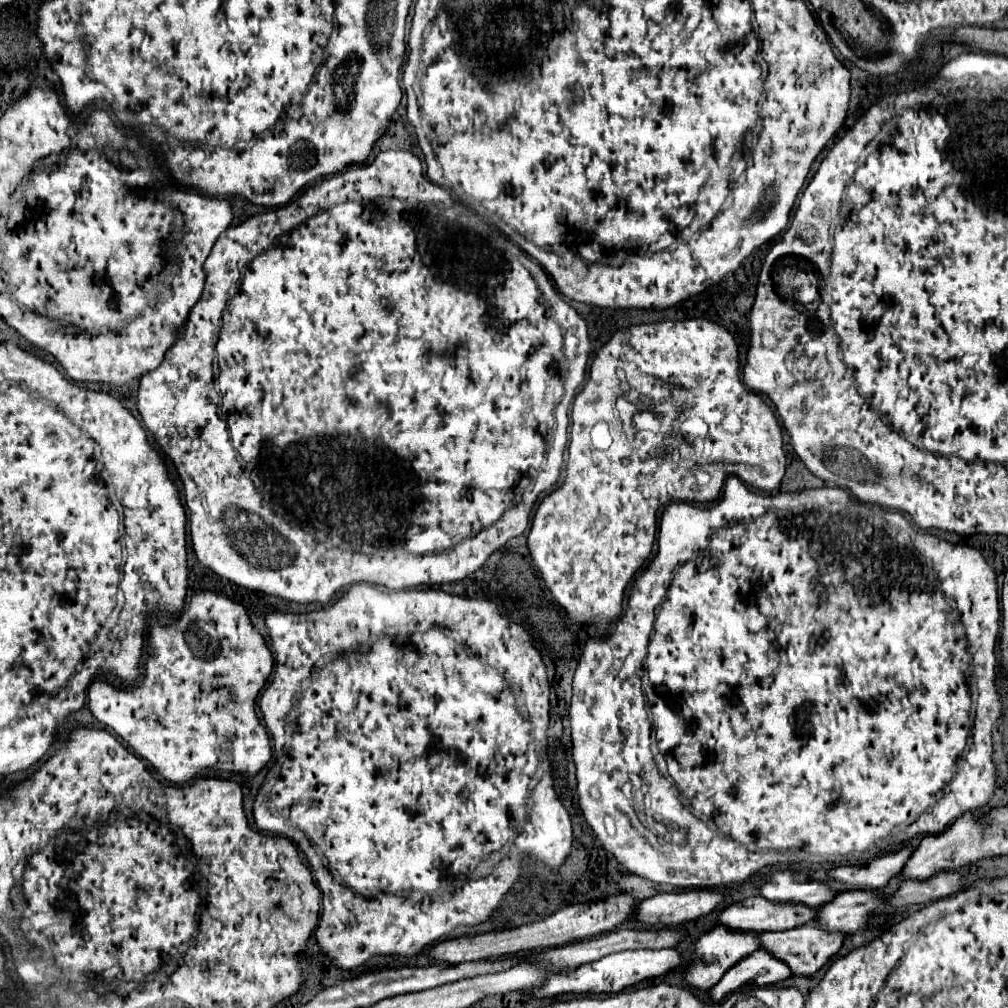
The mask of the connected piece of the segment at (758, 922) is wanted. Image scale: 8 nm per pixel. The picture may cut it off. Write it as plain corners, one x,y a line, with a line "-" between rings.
753,896
753,898
745,898
741,902
735,902
727,908
723,908
717,918
717,924
725,926
729,930
735,930
735,932
743,932
743,934
745,932
759,934
759,932
767,932
767,930
791,930
791,928
797,928
811,920
815,920
813,908
795,908
793,904
783,904
783,908
777,908
777,904
767,904
767,900
761,900
761,896

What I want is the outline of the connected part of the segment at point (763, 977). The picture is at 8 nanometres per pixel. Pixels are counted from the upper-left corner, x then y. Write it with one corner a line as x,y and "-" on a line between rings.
753,952
741,958
733,968
729,968
723,974
723,978
709,990
709,998
713,1002
719,1002
745,984
771,986
789,976
791,972
785,964
779,964
775,958
767,956
765,952

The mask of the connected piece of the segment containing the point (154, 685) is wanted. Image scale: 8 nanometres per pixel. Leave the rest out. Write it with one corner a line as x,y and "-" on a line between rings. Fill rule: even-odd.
200,590
177,622
171,626
151,626
145,674
137,686
125,690
99,678
89,688
89,708
93,716
113,728
137,756
147,760
165,780
177,786
205,776
205,770
255,776
273,756
267,730
255,716
255,698
265,686
271,668
271,650
265,638
251,626
247,610
211,590

